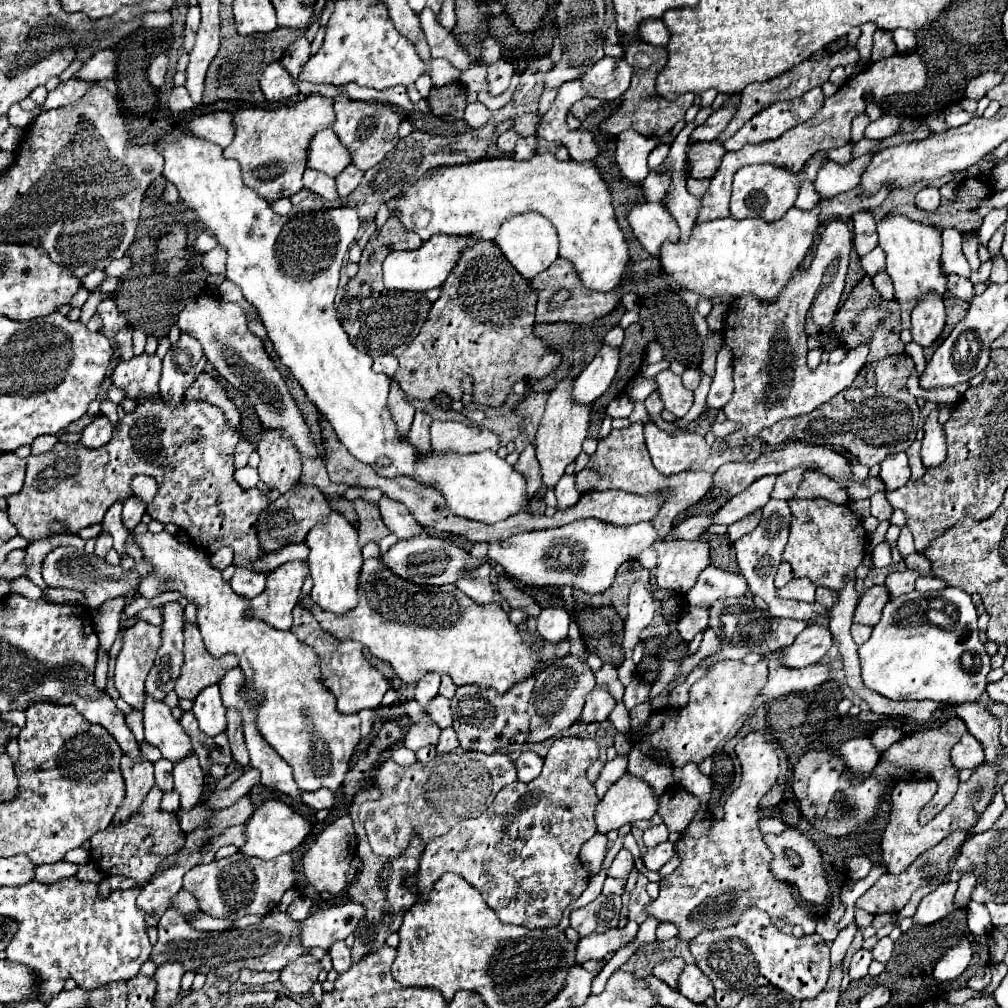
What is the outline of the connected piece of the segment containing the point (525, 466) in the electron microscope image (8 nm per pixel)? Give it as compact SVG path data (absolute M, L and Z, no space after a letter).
M526 445L526 449L520 453L520 459L518 459L518 463L514 465L514 469L524 475L526 483L528 483L528 497L532 497L532 495L538 491L538 487L542 485L540 465L538 465L538 461L536 461L534 445Z

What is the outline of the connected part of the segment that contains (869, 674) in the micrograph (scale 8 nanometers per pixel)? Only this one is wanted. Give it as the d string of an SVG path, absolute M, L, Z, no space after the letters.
M956 587L934 593L912 591L888 601L870 639L858 649L864 685L888 699L976 703L986 691L986 675L992 669L976 621L970 595Z

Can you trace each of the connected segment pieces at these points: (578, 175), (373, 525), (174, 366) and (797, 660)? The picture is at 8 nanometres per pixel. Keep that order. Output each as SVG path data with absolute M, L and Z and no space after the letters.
M538 153L528 161L500 157L500 159L480 159L468 165L440 167L438 171L426 173L408 191L404 191L404 199L398 201L396 209L400 211L400 221L404 223L404 227L408 231L418 233L422 241L430 239L436 233L494 239L496 233L500 231L500 225L508 217L528 213L528 211L540 213L558 231L560 257L572 261L580 281L584 283L586 289L592 289L592 291L608 293L616 289L624 281L626 271L630 267L628 241L616 223L608 187L592 161L584 161L584 163L578 163L574 159L558 161L552 153Z
M354 501L356 513L358 513L358 545L366 545L368 541L378 541L390 533L390 529L384 525L378 505L372 505L372 501Z
M180 333L178 343L168 349L162 359L160 377L160 393L168 405L180 403L186 387L190 387L196 377L196 365L202 355L202 345L190 333Z
M806 627L792 645L780 649L782 665L788 669L800 669L804 665L814 665L832 647L832 635L828 627Z

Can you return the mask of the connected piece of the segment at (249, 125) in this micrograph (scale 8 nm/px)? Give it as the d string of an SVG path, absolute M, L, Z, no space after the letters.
M310 95L290 107L276 111L246 109L232 115L234 141L224 149L224 157L236 159L242 167L244 185L266 201L292 197L302 189L302 173L306 169L306 149L314 133L326 129L334 121L334 99Z

